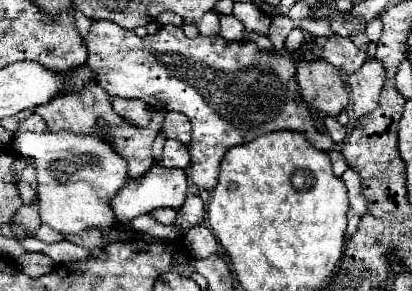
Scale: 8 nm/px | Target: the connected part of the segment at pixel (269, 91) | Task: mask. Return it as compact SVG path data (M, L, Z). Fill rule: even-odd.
M92 22L92 28L90 28L88 36L84 38L84 42L86 42L86 48L88 48L88 62L86 62L86 64L88 64L88 68L96 74L96 82L98 82L110 96L140 98L140 100L152 104L156 110L176 110L176 112L182 112L182 114L188 116L188 120L190 120L190 124L192 124L192 142L190 142L190 146L188 146L190 156L192 156L192 172L190 172L188 176L190 176L190 180L192 180L194 184L198 184L198 186L204 186L204 188L208 188L208 190L212 190L212 188L218 184L218 174L220 174L220 164L222 164L224 154L226 154L230 148L234 148L234 146L238 146L238 144L246 144L246 142L250 142L250 140L254 140L254 138L258 138L258 136L262 136L262 134L270 134L270 132L278 132L278 130L294 130L294 132L302 132L302 134L306 136L306 140L308 140L314 148L318 148L318 150L330 152L332 146L334 146L334 142L332 142L332 138L330 138L328 134L320 134L320 132L312 126L310 110L306 108L306 104L296 104L296 100L294 100L296 94L298 94L298 86L296 86L296 80L294 80L294 74L296 74L294 56L302 54L302 52L306 50L306 44L304 44L300 50L292 52L292 54L286 52L286 50L282 50L282 54L264 54L264 52L260 52L260 50L256 48L254 42L234 42L234 44L230 42L230 44L226 44L226 40L224 40L222 36L186 38L184 32L182 32L182 28L170 26L170 24L162 26L154 36L144 36L144 38L140 38L140 36L136 36L132 30L126 30L126 28L122 28L122 26L114 24L114 22Z

